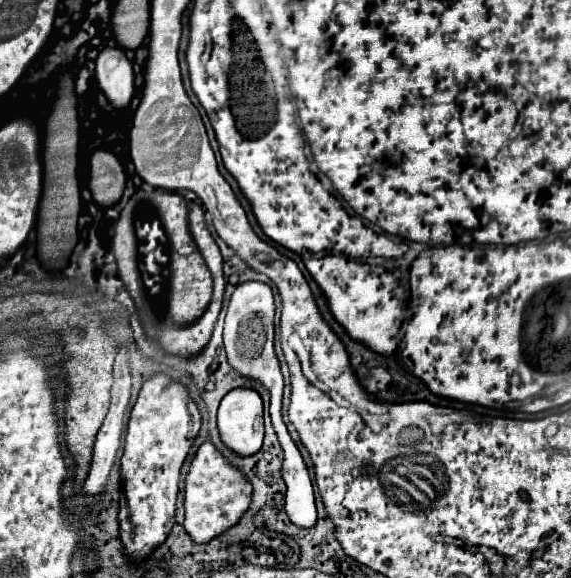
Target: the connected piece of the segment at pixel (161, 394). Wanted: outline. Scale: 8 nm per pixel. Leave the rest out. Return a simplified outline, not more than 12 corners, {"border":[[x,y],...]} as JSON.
{"border":[[149,376],[121,458],[119,530],[143,560],[175,524],[201,428],[189,390]]}

